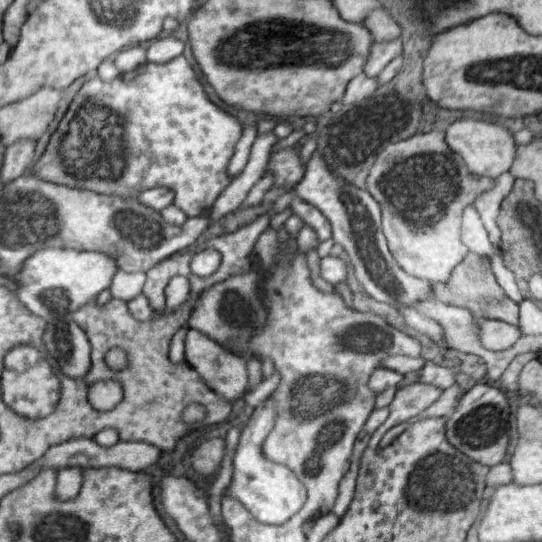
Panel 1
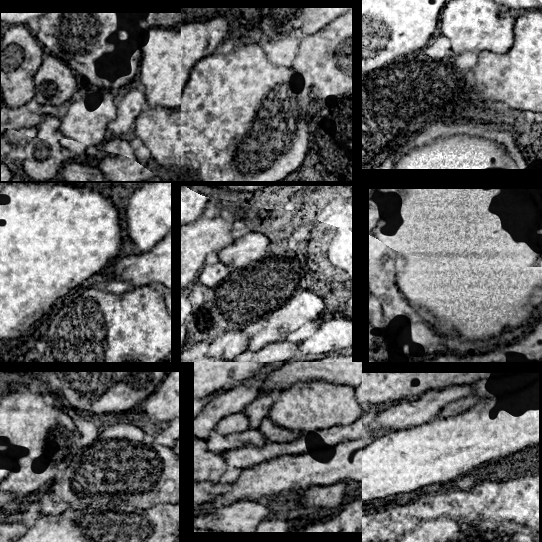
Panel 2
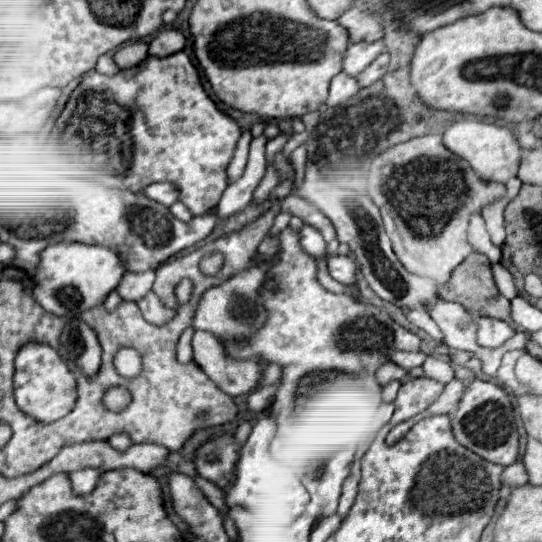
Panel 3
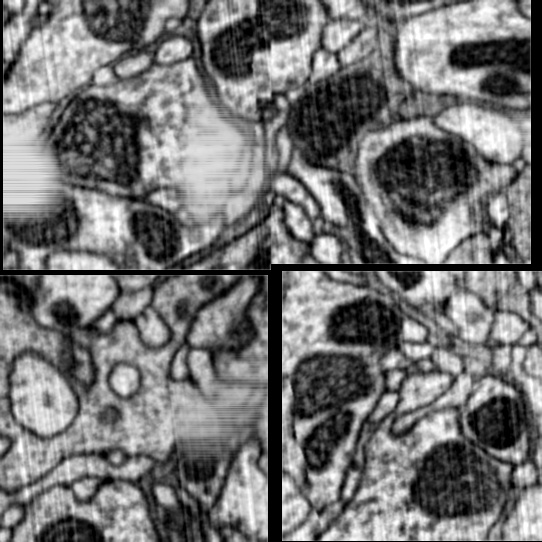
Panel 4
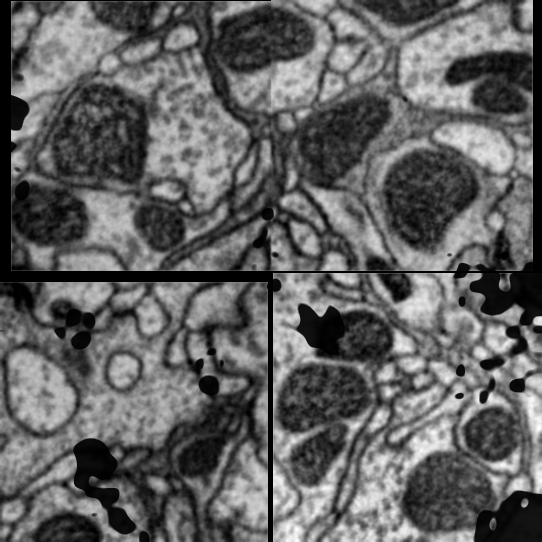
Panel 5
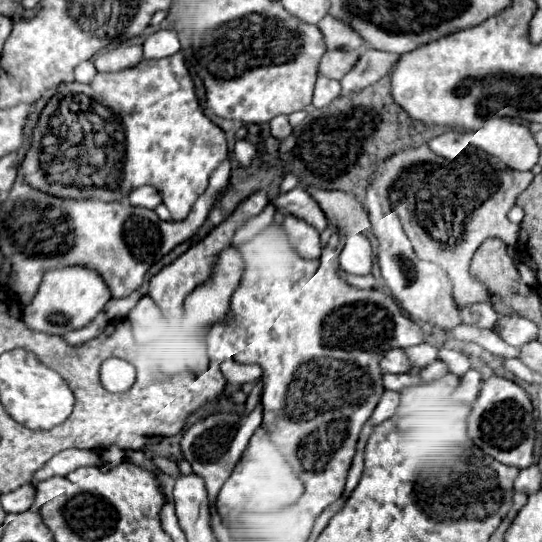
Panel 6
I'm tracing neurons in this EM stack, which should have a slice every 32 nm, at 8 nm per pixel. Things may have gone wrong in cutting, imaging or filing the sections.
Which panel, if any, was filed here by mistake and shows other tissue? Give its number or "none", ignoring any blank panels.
2

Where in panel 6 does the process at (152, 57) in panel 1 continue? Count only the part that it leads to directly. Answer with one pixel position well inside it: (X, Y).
(164, 44)

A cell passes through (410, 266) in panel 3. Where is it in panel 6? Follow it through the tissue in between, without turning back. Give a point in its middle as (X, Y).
(449, 196)

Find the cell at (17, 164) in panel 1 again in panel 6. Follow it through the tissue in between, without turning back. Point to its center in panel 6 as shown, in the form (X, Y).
(3, 177)

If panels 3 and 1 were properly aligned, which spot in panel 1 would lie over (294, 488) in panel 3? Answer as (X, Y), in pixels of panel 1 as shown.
(290, 485)

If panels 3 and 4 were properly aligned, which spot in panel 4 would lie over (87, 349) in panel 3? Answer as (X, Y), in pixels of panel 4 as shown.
(83, 366)

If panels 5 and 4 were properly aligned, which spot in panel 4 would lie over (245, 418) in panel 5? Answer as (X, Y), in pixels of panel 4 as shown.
(245, 428)

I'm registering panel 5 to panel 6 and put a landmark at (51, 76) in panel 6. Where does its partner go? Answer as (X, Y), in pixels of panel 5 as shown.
(75, 68)

